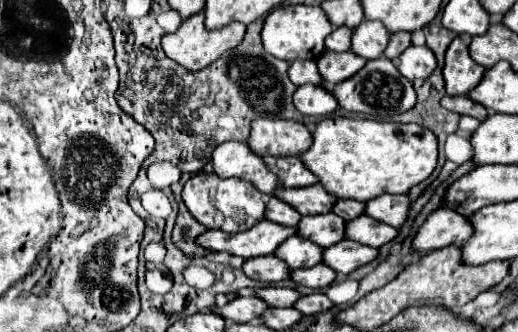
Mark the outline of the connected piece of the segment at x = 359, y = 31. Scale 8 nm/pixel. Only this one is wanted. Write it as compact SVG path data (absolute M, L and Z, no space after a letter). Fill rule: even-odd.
M363 22L353 32L351 50L367 60L379 58L389 44L389 32L381 22Z

